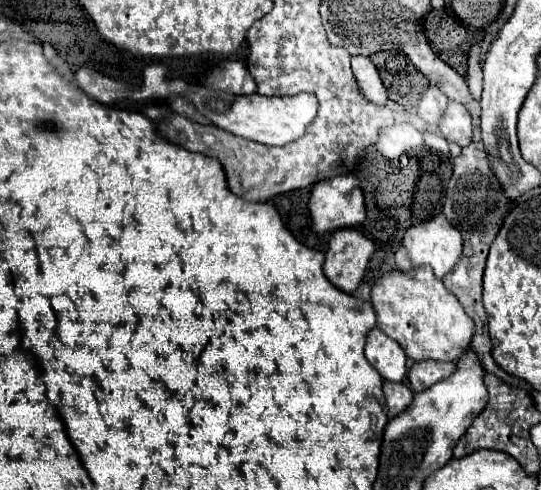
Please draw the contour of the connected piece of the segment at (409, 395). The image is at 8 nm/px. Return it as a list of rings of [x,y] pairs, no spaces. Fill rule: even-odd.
[[[385,381],[383,393],[385,393],[385,399],[387,399],[387,407],[389,407],[389,419],[393,419],[401,411],[405,411],[409,407],[411,399],[413,399],[413,391],[407,389],[407,385],[403,385],[403,383]]]

